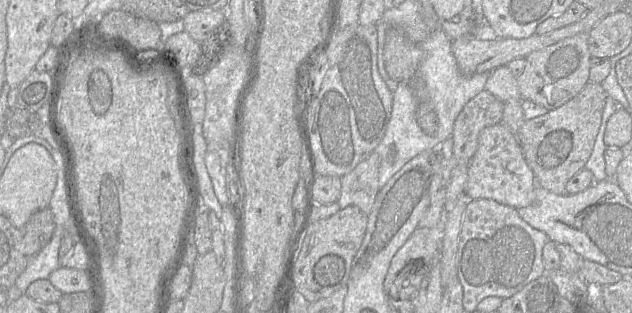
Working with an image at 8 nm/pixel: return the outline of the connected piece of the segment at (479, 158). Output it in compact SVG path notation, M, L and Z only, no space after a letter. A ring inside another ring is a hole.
M503 123L484 128L479 134L476 152L468 164L468 199L492 199L520 209L536 201L536 187L535 175L524 158L516 135Z

